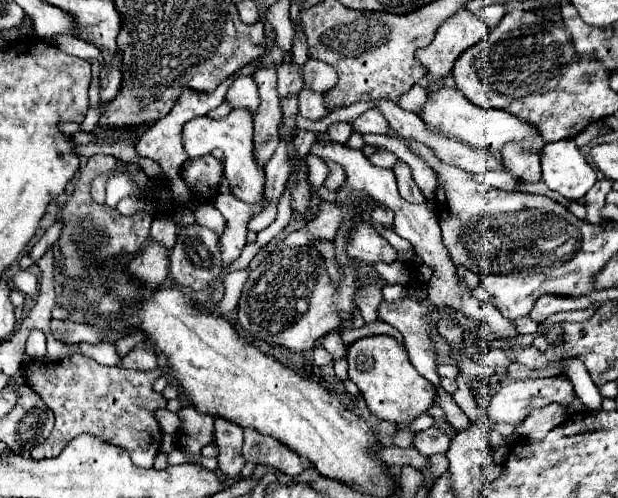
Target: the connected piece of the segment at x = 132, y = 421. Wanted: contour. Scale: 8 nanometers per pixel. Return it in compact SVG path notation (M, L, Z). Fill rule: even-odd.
M74 354L56 364L46 360L32 362L32 366L24 368L24 376L26 384L36 390L36 394L40 394L56 418L56 424L46 442L30 452L34 460L40 460L42 456L58 456L72 438L80 434L92 434L127 450L134 465L152 468L162 440L154 412L158 408L166 408L164 396L152 390L154 380L162 376L160 368L148 372L124 370L120 366L110 368L98 364L92 358Z

